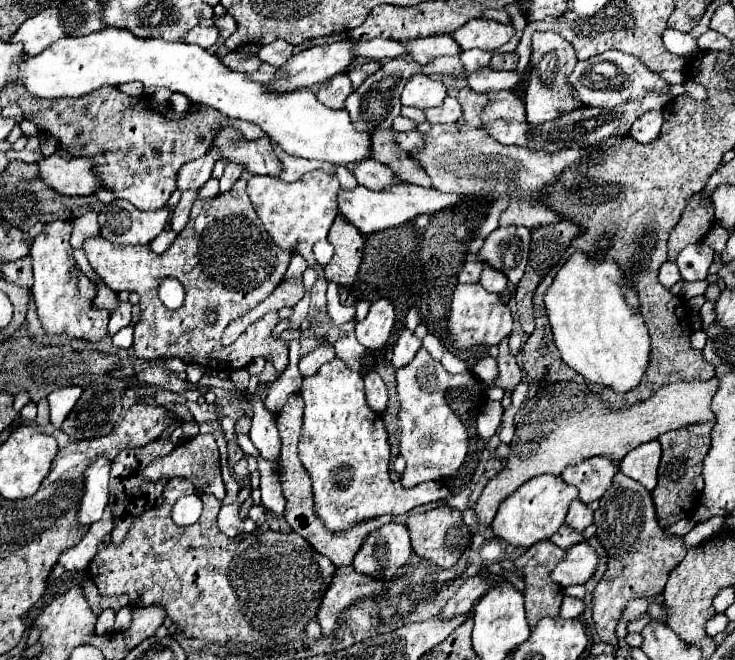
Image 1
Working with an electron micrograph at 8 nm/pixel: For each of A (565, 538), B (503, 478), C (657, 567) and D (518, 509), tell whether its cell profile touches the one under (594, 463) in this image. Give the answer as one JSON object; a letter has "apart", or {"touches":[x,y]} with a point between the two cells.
{"A":"apart","B":{"touches":[588,458]},"C":{"touches":[609,486]},"D":{"touches":[571,484]}}

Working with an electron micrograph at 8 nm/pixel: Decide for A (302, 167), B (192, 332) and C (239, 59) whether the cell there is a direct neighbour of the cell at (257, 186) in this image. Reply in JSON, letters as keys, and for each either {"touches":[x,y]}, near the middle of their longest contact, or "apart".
{"A":{"touches":[307,172]},"B":{"touches":[261,220]},"C":"apart"}

